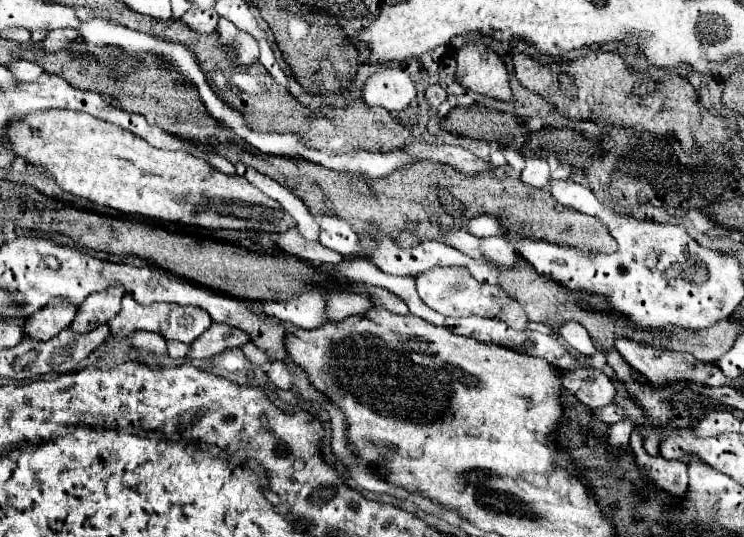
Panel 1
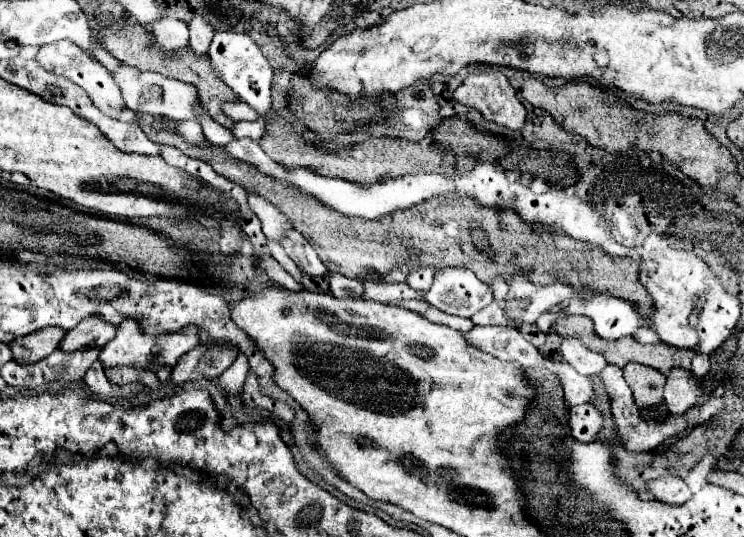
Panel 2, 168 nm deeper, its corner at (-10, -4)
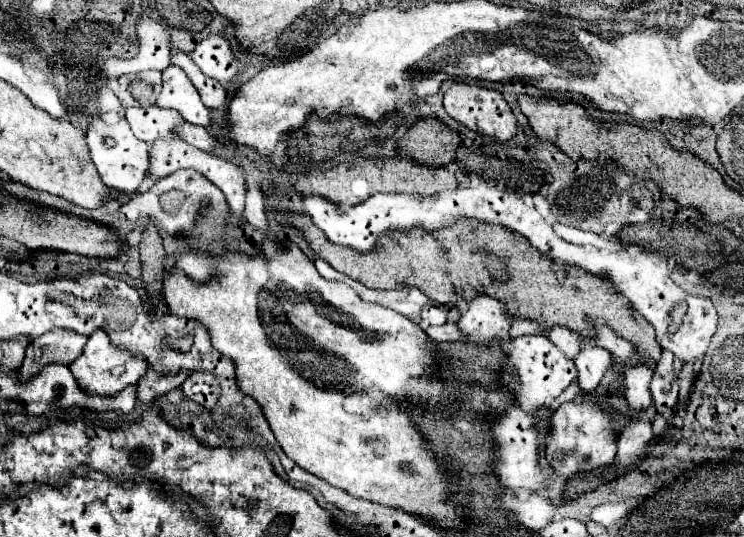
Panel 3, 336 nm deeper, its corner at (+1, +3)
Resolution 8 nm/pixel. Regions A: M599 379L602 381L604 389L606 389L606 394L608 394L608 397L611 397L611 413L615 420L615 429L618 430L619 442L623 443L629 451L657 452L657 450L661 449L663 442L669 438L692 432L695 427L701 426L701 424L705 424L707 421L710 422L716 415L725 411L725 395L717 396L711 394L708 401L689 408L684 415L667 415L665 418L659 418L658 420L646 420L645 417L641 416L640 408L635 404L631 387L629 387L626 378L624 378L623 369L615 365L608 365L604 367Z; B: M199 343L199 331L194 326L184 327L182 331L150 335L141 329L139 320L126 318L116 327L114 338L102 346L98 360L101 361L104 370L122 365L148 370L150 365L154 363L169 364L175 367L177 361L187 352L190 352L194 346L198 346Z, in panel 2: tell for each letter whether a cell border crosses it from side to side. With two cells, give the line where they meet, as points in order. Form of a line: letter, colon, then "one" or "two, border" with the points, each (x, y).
A: one
B: one

